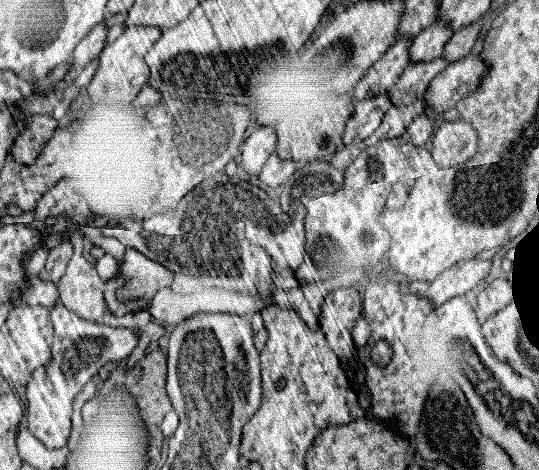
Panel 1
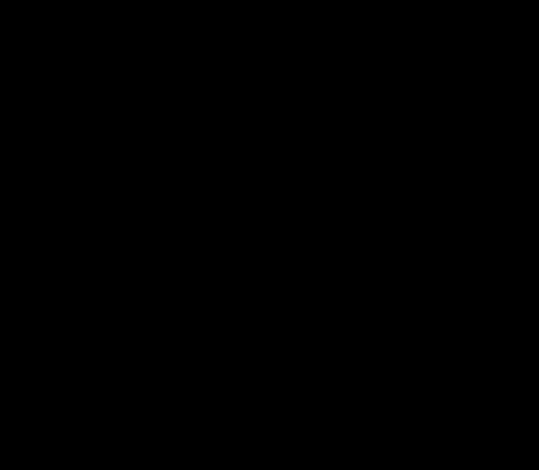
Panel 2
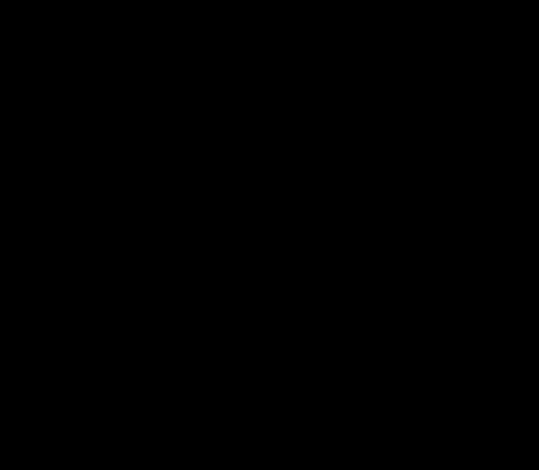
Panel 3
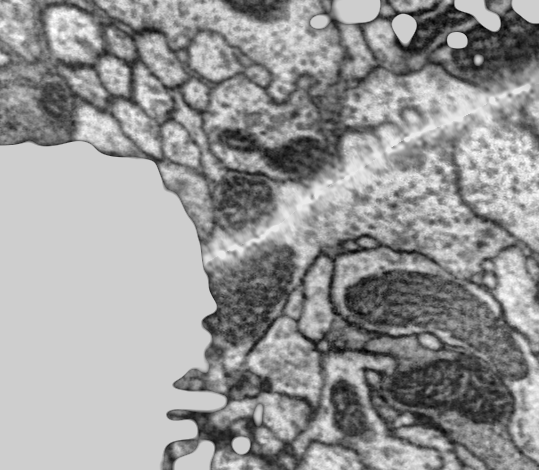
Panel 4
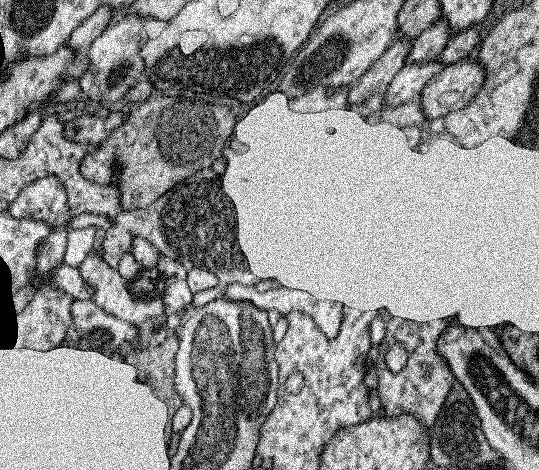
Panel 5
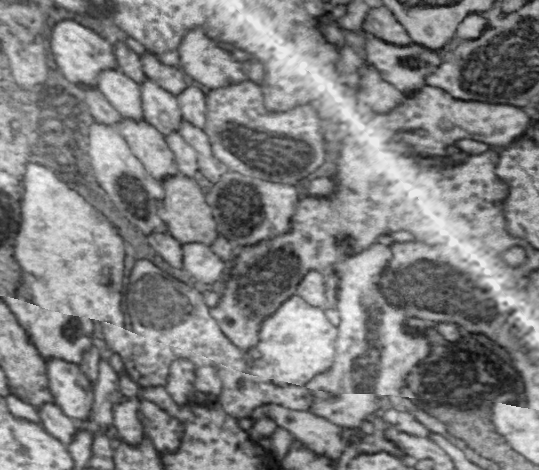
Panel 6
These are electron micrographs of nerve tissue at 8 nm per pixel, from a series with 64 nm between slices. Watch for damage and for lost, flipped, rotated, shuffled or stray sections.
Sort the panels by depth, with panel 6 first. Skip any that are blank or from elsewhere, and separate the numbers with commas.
6, 4, 1, 5

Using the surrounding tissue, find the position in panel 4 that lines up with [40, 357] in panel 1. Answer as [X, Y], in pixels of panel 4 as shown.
[349, 462]

